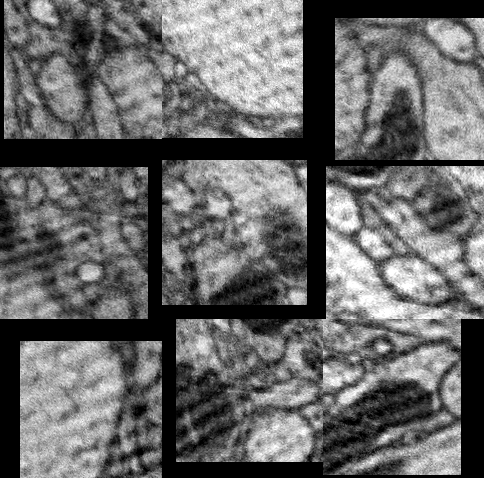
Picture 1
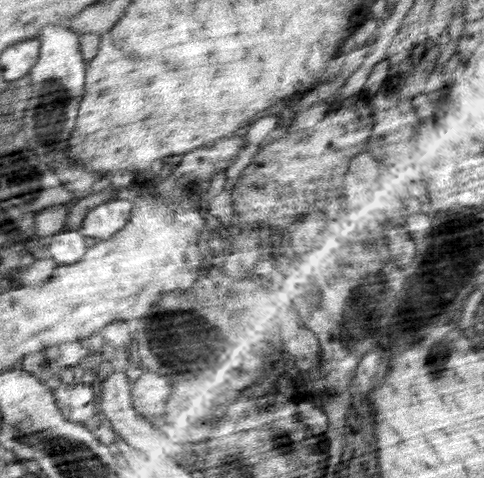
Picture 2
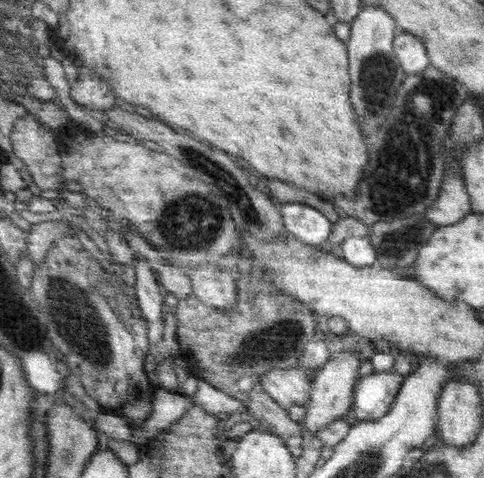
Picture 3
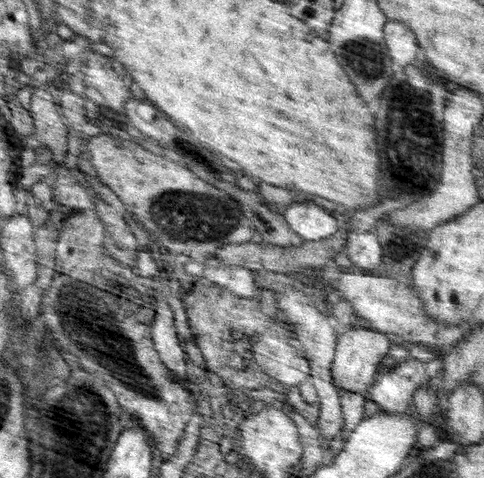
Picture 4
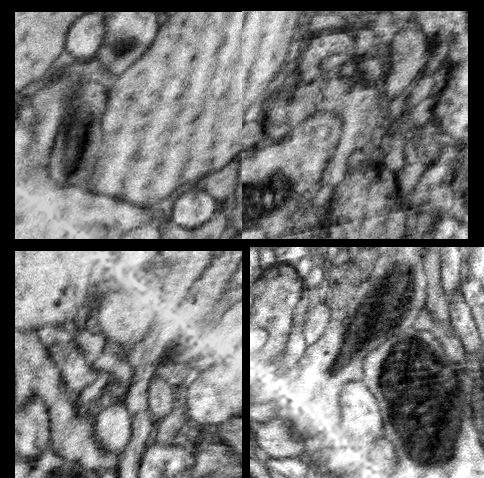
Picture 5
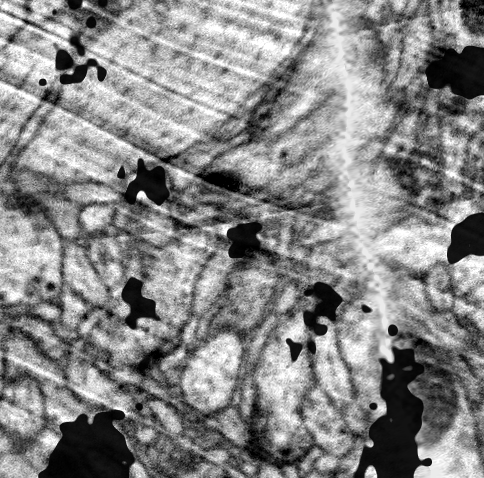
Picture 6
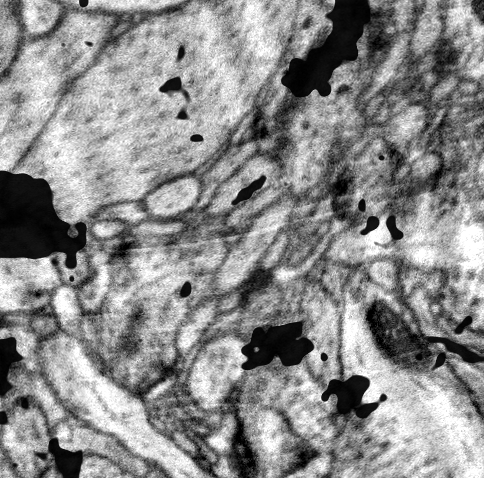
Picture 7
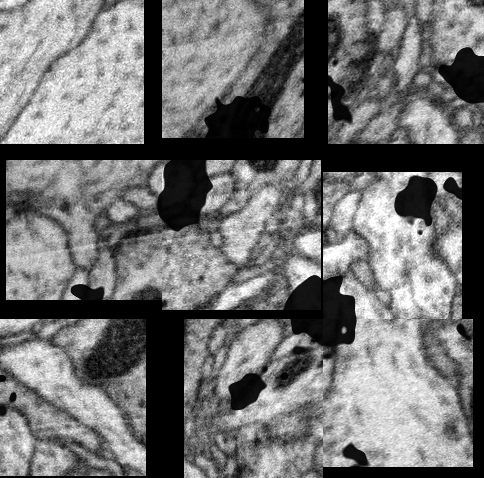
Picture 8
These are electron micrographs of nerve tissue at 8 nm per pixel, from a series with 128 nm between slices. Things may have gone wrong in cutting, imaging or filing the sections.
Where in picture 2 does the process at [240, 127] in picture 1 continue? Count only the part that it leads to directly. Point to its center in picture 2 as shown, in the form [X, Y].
[56, 76]

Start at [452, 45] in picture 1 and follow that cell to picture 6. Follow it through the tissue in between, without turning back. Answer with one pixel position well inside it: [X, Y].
[44, 1]

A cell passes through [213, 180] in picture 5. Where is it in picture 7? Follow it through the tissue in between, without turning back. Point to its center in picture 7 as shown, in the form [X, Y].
[223, 168]

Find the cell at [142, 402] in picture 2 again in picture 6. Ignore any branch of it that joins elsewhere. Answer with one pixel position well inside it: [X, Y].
[210, 286]

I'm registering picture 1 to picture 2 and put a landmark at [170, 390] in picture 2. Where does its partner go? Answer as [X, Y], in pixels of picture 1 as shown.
[282, 343]

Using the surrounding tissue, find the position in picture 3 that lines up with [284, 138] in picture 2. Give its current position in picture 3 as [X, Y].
[141, 146]

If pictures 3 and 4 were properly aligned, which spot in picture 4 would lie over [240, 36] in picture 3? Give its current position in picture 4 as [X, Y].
[237, 40]

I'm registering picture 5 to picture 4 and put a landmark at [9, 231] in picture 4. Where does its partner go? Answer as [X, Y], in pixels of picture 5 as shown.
[444, 193]

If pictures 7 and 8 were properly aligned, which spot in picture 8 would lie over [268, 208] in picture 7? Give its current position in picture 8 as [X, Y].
[249, 213]

